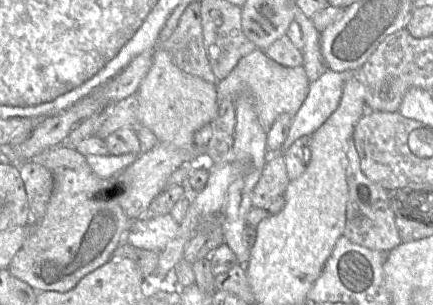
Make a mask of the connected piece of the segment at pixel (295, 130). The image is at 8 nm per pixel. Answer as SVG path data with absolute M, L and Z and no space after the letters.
M327 69L325 73L309 84L309 93L304 102L294 115L293 123L288 136L282 146L282 153L289 148L296 140L303 136L311 136L337 109L343 87L348 79L354 76L355 71L335 72Z

